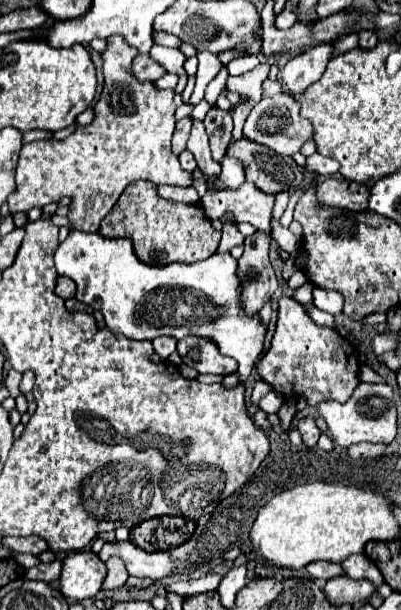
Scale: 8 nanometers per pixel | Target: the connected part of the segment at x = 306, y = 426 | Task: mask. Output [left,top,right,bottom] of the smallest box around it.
[297,419,321,447]

